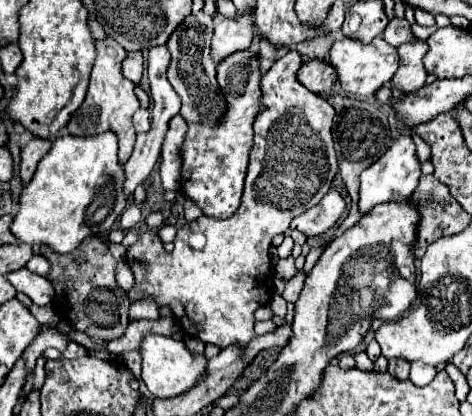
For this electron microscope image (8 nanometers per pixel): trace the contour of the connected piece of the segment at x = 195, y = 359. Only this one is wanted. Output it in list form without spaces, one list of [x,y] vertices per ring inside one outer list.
[[[147,334],[141,340],[139,352],[141,352],[141,380],[155,398],[173,398],[187,392],[199,382],[207,366],[207,358],[203,354],[189,352],[183,342],[159,334]]]

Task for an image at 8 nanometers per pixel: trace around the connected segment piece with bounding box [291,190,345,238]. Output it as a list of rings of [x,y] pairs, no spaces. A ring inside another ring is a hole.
[[[329,190],[319,204],[315,204],[313,208],[297,216],[291,222],[291,228],[303,232],[307,238],[321,236],[339,222],[343,210],[345,210],[345,200],[341,198],[341,194],[335,190]]]

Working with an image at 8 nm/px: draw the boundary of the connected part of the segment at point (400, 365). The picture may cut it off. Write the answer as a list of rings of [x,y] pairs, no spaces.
[[[391,358],[387,372],[399,380],[407,380],[409,378],[409,362],[405,358]]]

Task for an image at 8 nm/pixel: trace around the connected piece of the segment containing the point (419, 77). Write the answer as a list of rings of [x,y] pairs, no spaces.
[[[421,40],[405,42],[397,50],[399,50],[401,66],[389,84],[403,94],[411,90],[419,90],[419,86],[423,86],[427,78],[427,72],[423,66],[423,56],[427,54],[427,42],[421,42]]]

